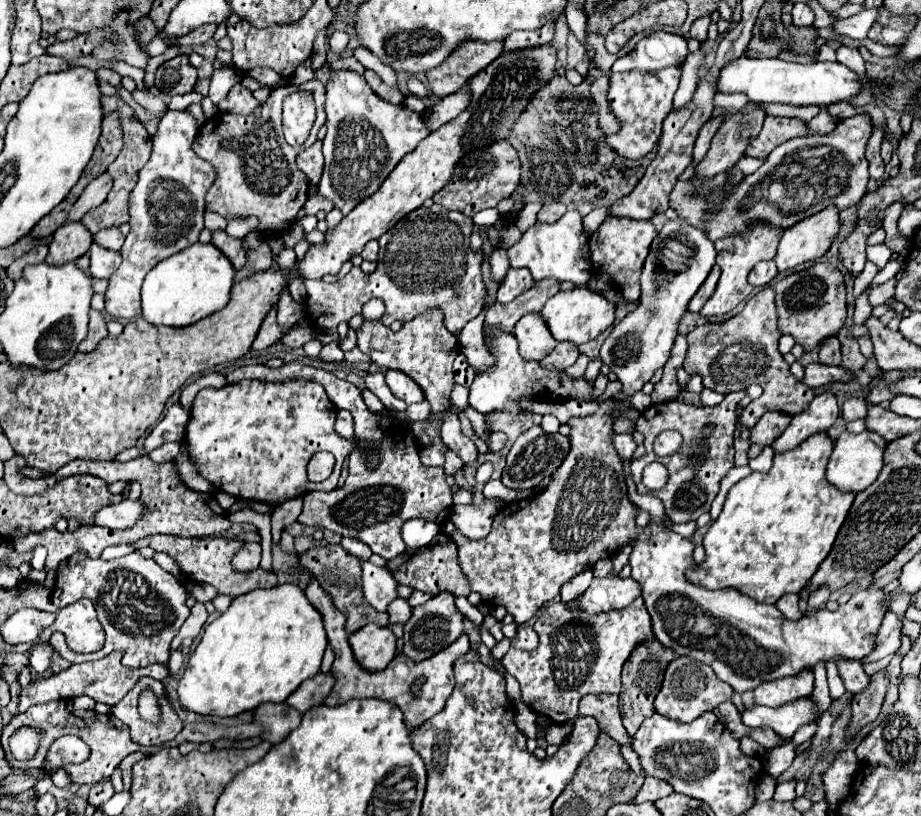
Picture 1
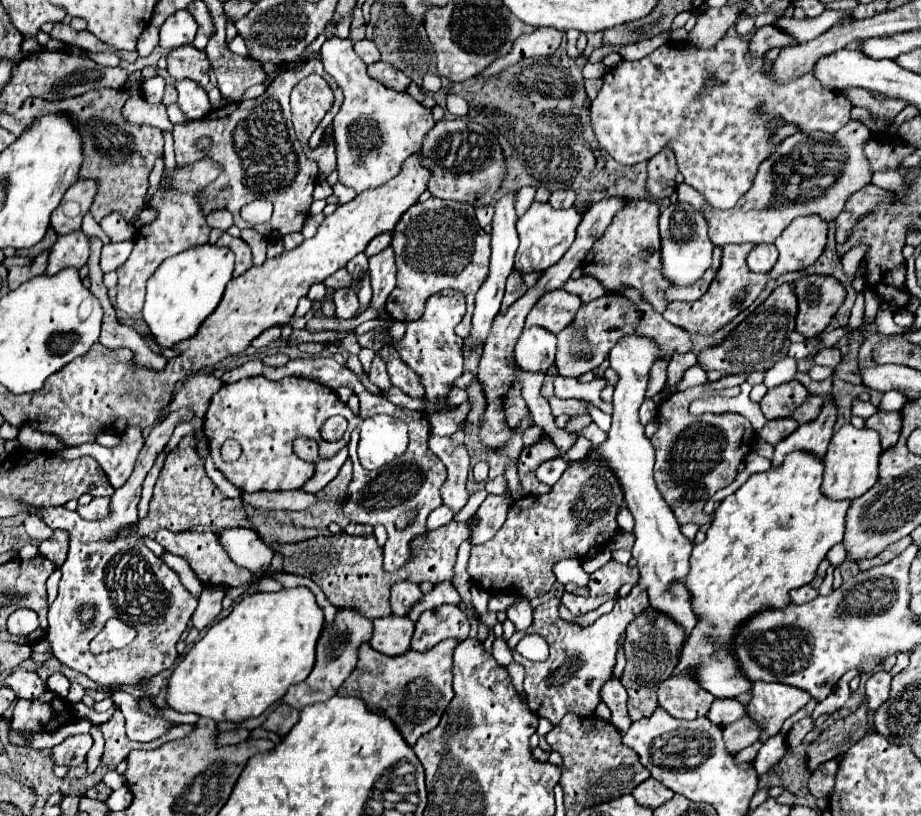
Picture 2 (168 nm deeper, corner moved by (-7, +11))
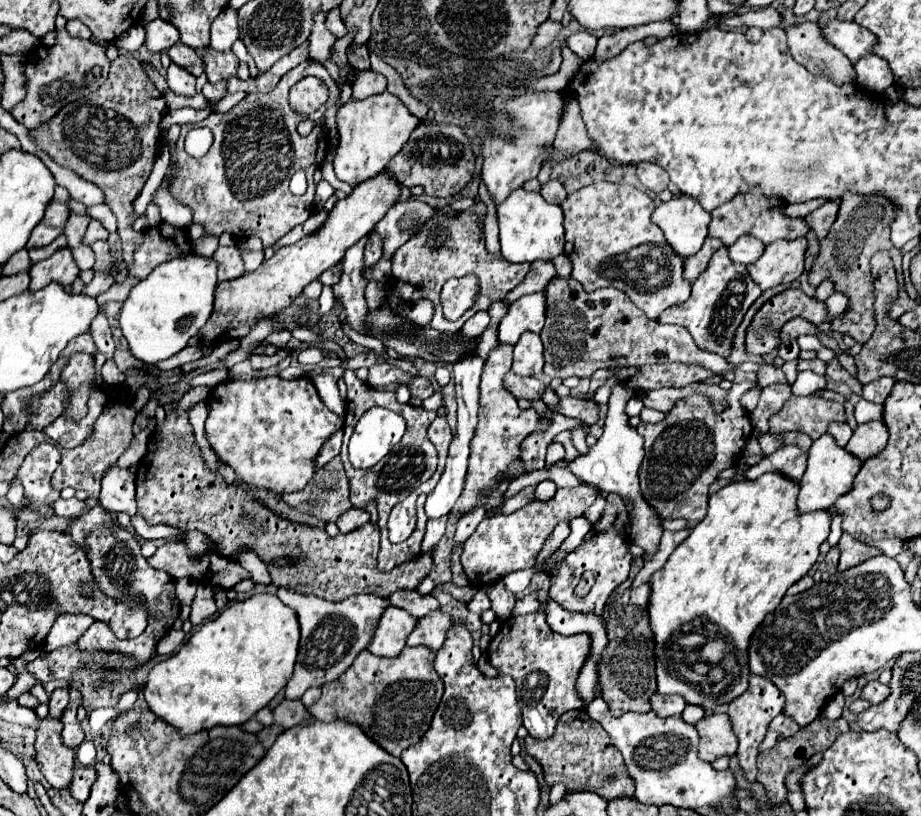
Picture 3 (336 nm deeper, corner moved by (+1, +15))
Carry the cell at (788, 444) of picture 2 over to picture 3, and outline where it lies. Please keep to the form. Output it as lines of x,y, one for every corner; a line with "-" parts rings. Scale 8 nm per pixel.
783,446
771,456
765,456
759,464
751,466
745,472
745,480
755,480
765,472
779,472
781,476
799,482
805,472
805,466
807,466
807,452
799,450
797,446

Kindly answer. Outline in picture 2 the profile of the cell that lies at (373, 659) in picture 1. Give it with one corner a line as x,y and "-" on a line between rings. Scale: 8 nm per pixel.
387,616
373,620
373,636
369,640
371,648
385,656
399,656
409,650
415,624
405,616

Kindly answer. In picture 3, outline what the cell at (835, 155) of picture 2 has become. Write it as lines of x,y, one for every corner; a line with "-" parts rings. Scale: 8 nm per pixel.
747,194
747,196
735,196
723,206
717,206
711,212
711,224
709,224
709,236
723,240
725,246
731,246
741,234
751,234
759,238
765,244
773,244
775,240
795,240
809,232
803,218
785,218
783,216
783,204
779,198
765,198
763,194

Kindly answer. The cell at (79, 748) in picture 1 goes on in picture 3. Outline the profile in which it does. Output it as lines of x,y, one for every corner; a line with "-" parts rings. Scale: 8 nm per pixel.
65,724
63,728
63,742
69,748
77,748
83,742
83,728
81,724

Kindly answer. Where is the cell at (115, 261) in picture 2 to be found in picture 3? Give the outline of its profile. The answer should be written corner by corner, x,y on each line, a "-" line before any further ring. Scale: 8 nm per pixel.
77,246
77,248
71,248
71,254
73,254
73,260
75,264
81,268
81,270
91,270
93,268
93,262
95,262
95,254
89,246

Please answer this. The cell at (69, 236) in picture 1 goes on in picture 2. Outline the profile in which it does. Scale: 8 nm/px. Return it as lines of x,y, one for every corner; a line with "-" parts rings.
69,232
67,236
59,236
49,254
49,266
45,274
57,274
61,268
75,266
81,268
91,252
91,238
87,234

